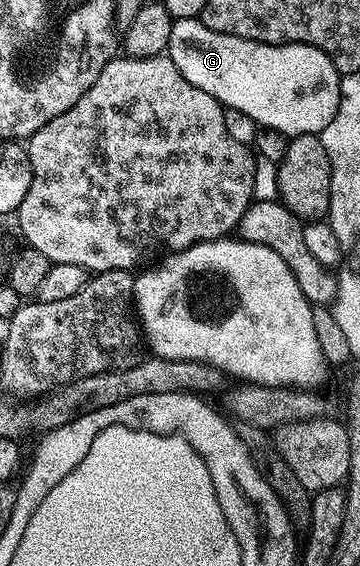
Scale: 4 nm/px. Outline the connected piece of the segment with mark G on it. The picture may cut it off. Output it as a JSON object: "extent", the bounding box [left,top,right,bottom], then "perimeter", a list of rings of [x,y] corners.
{"extent":[168,17,342,137],"perimeter":[[[197,17],[177,19],[172,27],[168,55],[172,63],[200,91],[208,91],[226,109],[244,111],[254,120],[255,126],[275,129],[287,137],[299,137],[305,133],[321,134],[338,110],[342,98],[340,74],[334,58],[311,45],[270,45],[266,41],[249,41],[236,35],[224,35],[204,27]]]}

